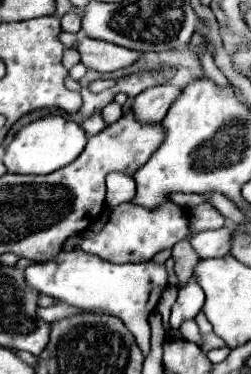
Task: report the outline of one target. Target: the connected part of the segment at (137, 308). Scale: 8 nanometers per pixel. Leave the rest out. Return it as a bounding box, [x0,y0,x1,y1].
[25,248,167,356]

